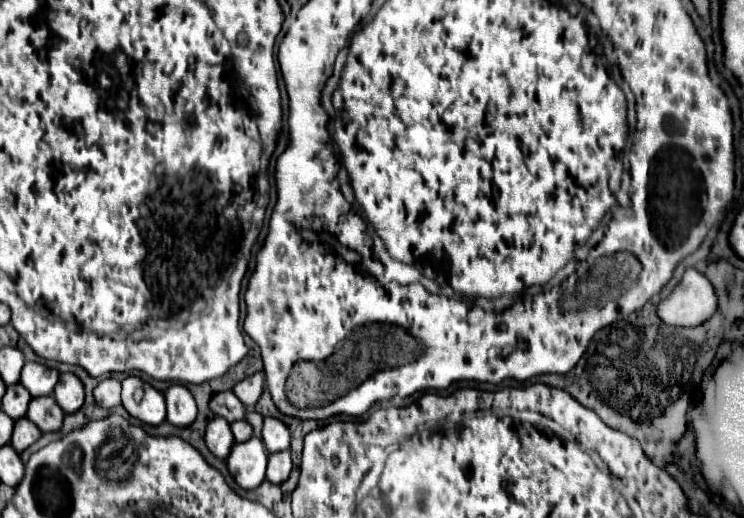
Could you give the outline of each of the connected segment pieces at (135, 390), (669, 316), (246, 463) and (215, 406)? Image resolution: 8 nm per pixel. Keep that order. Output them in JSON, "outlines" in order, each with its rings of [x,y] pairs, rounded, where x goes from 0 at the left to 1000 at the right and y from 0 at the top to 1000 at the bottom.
{"outlines":[[[[179,724],[165,732],[163,743],[163,778],[179,805],[200,820],[214,820],[222,813],[222,766],[216,755]]],[[[923,519],[907,562],[886,585],[883,604],[899,627],[934,631],[964,600],[964,566],[958,546],[937,519]]],[[[337,844],[335,851],[316,855],[310,878],[305,882],[305,902],[321,940],[348,940],[356,925],[359,905],[359,871],[353,863],[353,851],[348,844]]],[[[292,759],[289,770],[284,770],[284,790],[289,801],[302,805],[308,817],[329,809],[332,786],[319,770],[319,763],[310,759]]]]}

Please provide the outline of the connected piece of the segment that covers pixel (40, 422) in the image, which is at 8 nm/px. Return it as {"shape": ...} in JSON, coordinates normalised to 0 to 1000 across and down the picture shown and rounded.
{"shape":[[[60,763],[60,766],[47,766],[39,778],[39,793],[36,805],[58,832],[77,832],[85,817],[85,790],[77,782],[71,763]]]}

